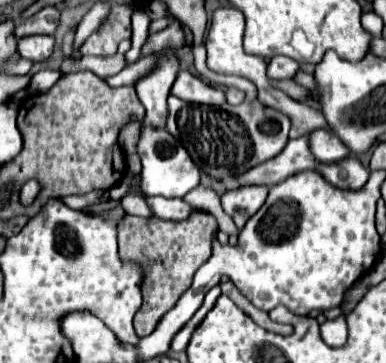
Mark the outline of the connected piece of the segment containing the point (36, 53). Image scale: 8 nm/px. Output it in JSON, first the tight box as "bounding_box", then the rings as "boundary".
{"bounding_box":[18,35,54,61],"boundary":[[[32,35],[32,37],[24,37],[18,43],[18,53],[24,59],[30,61],[44,61],[52,55],[52,47],[54,47],[54,37],[48,35]]]}

